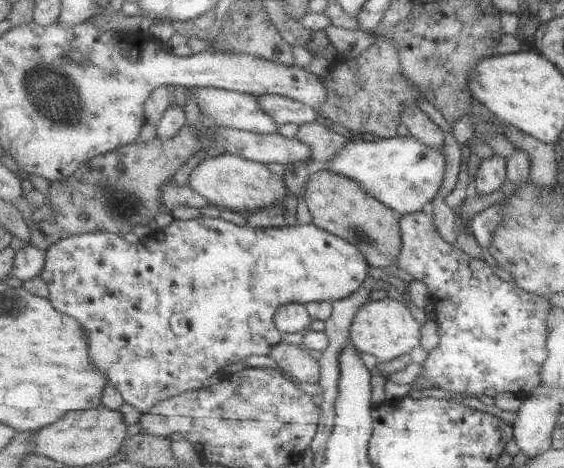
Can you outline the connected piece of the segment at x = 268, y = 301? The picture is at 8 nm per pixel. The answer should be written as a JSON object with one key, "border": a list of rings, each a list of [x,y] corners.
{"border":[[[201,215],[194,220],[174,219],[162,231],[163,240],[151,237],[149,241],[135,244],[128,242],[122,234],[109,231],[89,232],[64,238],[47,251],[46,269],[42,272],[42,277],[49,283],[52,292],[50,299],[54,305],[65,314],[78,318],[86,326],[91,339],[91,356],[96,365],[107,373],[110,384],[123,394],[125,401],[144,413],[151,412],[164,400],[206,388],[209,378],[213,374],[223,372],[223,368],[229,364],[244,362],[250,356],[271,357],[273,350],[284,341],[284,332],[276,322],[277,313],[282,306],[291,303],[308,305],[310,302],[338,301],[350,297],[363,288],[363,282],[369,278],[369,266],[372,266],[355,243],[331,231],[323,230],[323,227],[317,226],[314,222],[305,225],[259,228],[252,224],[239,226],[235,222],[220,217],[211,218],[211,216]]]}

